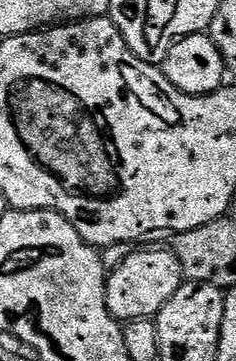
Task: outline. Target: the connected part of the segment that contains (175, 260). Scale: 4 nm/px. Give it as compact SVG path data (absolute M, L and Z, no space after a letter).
M169 248L127 252L120 267L109 270L106 278L108 311L119 323L157 318L158 312L184 284L180 259Z

